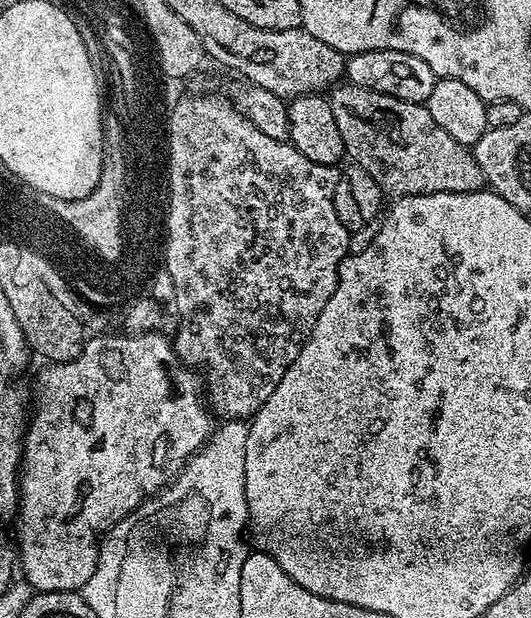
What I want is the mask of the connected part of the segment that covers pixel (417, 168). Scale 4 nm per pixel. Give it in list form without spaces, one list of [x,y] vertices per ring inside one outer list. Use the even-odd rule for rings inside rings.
[[[342,82],[329,89],[326,96],[334,122],[338,125],[347,155],[376,182],[386,196],[428,196],[430,193],[470,193],[483,191],[487,180],[478,166],[475,155],[454,141],[446,130],[431,117],[425,103],[406,102],[405,99],[384,95],[372,89],[360,88],[351,82]]]

